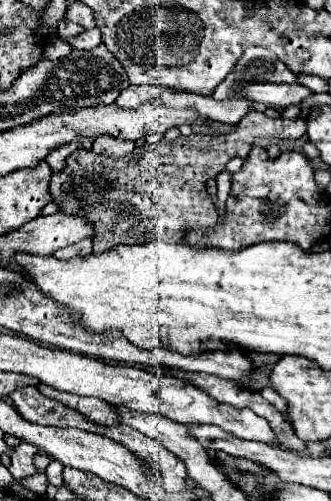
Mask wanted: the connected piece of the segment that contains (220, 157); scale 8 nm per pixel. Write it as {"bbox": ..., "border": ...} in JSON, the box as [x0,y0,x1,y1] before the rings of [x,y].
{"bbox":[50,110,306,254],"border":[[[252,110],[240,120],[240,124],[236,124],[226,134],[190,134],[190,136],[178,136],[174,142],[166,142],[166,140],[160,140],[156,144],[146,142],[144,146],[134,148],[134,152],[128,152],[124,158],[108,158],[92,150],[78,148],[66,158],[64,170],[52,174],[50,194],[52,200],[60,206],[62,214],[82,216],[94,226],[94,240],[92,240],[94,254],[102,254],[118,244],[146,244],[154,240],[182,242],[180,232],[188,224],[212,226],[218,220],[218,212],[204,186],[206,180],[216,178],[218,172],[226,168],[230,158],[234,156],[246,158],[254,140],[276,142],[276,140],[300,138],[304,134],[306,134],[304,120],[282,120],[282,118],[272,118],[266,112]]]}

